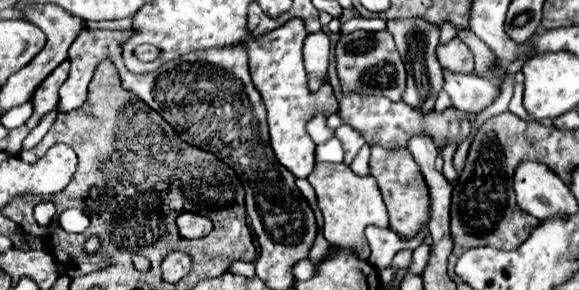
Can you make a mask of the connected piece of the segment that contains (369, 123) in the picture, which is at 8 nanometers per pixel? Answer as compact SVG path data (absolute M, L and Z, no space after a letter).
M349 92L347 96L343 96L339 100L339 116L343 118L345 124L357 128L365 142L371 144L381 144L385 148L393 148L393 146L405 146L411 134L427 134L435 140L435 144L445 144L443 148L443 160L445 160L445 178L449 182L457 180L457 170L453 168L453 154L455 154L455 146L469 134L469 120L467 114L449 108L443 114L431 112L431 114L421 114L415 108L409 108L403 102L391 102L385 96L359 96Z

